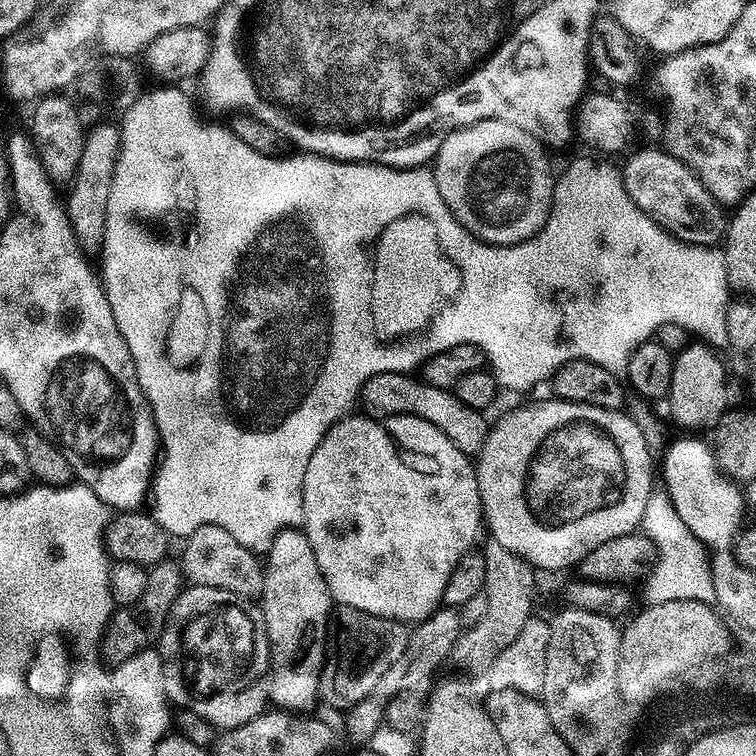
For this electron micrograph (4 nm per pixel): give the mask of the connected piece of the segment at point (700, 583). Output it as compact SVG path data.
M653 491L651 498L646 502L642 531L654 542L658 553L655 571L642 584L645 601L648 604L661 604L662 602L693 600L709 606L715 605L716 595L709 553L699 540L694 539L682 522L682 518L678 518L674 506L668 501L667 492Z

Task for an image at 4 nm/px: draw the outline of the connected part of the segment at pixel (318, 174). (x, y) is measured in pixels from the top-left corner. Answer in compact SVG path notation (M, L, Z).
M160 86L153 92L145 91L143 95L123 109L124 121L119 121L120 129L120 152L117 155L116 169L113 172L112 185L110 186L109 202L106 203L105 212L105 234L102 245L98 249L100 255L100 268L98 264L98 275L101 284L104 285L104 296L108 299L109 310L113 314L113 322L121 334L121 338L128 348L129 358L136 371L136 381L140 387L140 392L145 398L149 409L153 406L168 406L170 408L170 420L166 422L166 446L162 449L164 457L160 460L160 469L155 469L150 480L150 494L152 490L152 508L150 515L163 526L169 537L186 538L198 526L222 526L222 530L227 530L237 542L242 542L246 550L257 554L267 553L272 545L272 539L283 528L300 528L304 523L304 507L302 506L302 482L306 474L306 462L310 462L310 454L322 442L326 430L334 426L339 420L353 411L354 405L359 401L360 391L365 382L376 374L386 374L387 372L400 372L412 374L417 368L427 361L430 356L437 356L454 346L463 344L473 344L476 348L481 348L487 361L490 363L490 371L496 377L496 383L501 389L509 388L512 392L528 392L531 388L536 388L540 383L551 381L558 369L564 364L571 363L572 360L584 360L588 364L598 366L607 372L617 374L623 373L630 362L630 354L638 350L640 344L649 343L655 337L656 332L667 324L677 324L682 326L693 337L699 338L703 343L713 349L722 350L728 348L728 335L726 334L726 310L730 303L730 285L726 266L724 265L723 251L715 250L710 246L699 246L695 244L683 244L681 248L524 248L521 244L487 244L485 240L479 240L474 233L466 230L450 214L450 206L442 202L442 196L438 194L438 182L436 173L431 167L421 166L419 168L389 168L386 164L370 164L367 162L345 162L342 160L330 160L327 156L317 156L315 154L296 154L300 156L284 156L277 154L267 156L261 152L250 150L243 142L233 135L231 129L220 124L203 124L200 116L196 113L196 108L192 105L192 100L183 92L180 86Z

